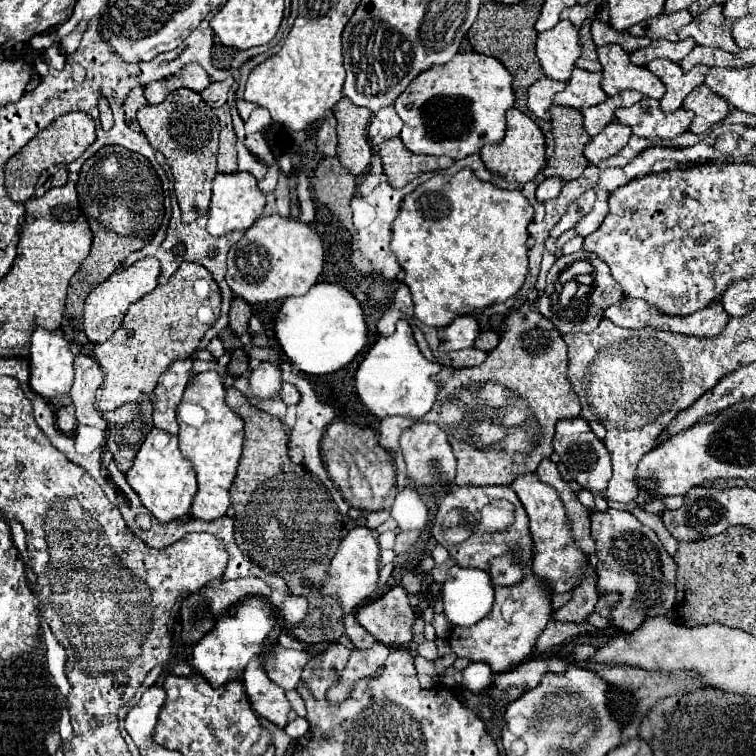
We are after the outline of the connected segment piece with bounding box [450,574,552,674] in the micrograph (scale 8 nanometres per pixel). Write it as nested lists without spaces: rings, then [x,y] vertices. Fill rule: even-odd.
[[[528,574],[520,584],[510,588],[496,588],[494,590],[494,606],[480,624],[474,624],[472,628],[454,628],[450,636],[450,646],[458,656],[470,658],[472,662],[486,662],[494,674],[512,670],[520,662],[524,662],[536,644],[536,638],[546,628],[552,604],[550,604],[552,590],[544,580],[540,580],[534,574]],[[510,616],[510,618],[506,618]]]

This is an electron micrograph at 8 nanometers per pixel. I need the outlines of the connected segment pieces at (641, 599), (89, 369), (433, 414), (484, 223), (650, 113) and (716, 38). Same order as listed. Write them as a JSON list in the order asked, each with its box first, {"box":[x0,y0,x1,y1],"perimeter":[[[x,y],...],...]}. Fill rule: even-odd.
[{"box":[592,508,676,632],"perimeter":[[[608,508],[604,512],[592,514],[592,538],[596,540],[596,556],[598,556],[598,586],[604,594],[618,592],[620,602],[616,602],[610,608],[610,616],[614,620],[614,626],[618,626],[622,632],[636,630],[648,616],[660,616],[666,614],[676,600],[676,564],[672,556],[666,552],[654,530],[644,526],[636,516],[632,516],[626,510],[614,510]]]},{"box":[70,356,106,430],"perimeter":[[[76,356],[74,358],[74,386],[70,390],[70,398],[76,406],[76,420],[86,426],[96,426],[106,430],[106,420],[96,408],[96,390],[104,382],[104,372],[98,362],[90,356]]]},{"box":[424,302,580,486],"perimeter":[[[530,302],[508,314],[506,322],[508,328],[500,338],[500,344],[488,354],[486,362],[474,368],[444,366],[444,370],[434,376],[434,380],[440,384],[440,394],[424,418],[438,424],[446,432],[458,462],[458,486],[510,486],[516,476],[536,472],[540,460],[554,452],[552,438],[556,422],[562,418],[576,418],[580,414],[580,400],[568,380],[566,344],[554,324],[542,314],[532,312]]]},{"box":[390,168,534,328],"perimeter":[[[470,168],[456,172],[452,178],[434,174],[410,192],[402,200],[400,216],[394,220],[390,246],[398,258],[398,264],[406,272],[404,282],[412,292],[416,318],[428,326],[444,328],[460,314],[472,314],[474,310],[484,310],[514,296],[522,288],[528,274],[526,226],[532,222],[532,216],[534,208],[520,190],[502,190],[490,182],[482,182]],[[442,202],[448,202],[444,212],[440,208]]]},{"box":[616,98,694,138],"perimeter":[[[642,98],[638,104],[628,108],[618,108],[616,118],[632,128],[636,136],[642,138],[676,138],[678,134],[686,132],[694,112],[684,108],[666,114],[660,110],[660,102],[654,98]]]},{"box":[678,6,740,54],"perimeter":[[[712,6],[704,14],[696,16],[690,24],[678,30],[678,38],[692,36],[696,44],[720,46],[722,50],[736,54],[740,48],[732,38],[732,20],[722,14],[722,6]]]}]

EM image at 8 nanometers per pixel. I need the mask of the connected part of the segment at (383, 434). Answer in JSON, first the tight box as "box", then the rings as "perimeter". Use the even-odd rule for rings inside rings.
{"box":[378,416,412,462],"perimeter":[[[390,416],[390,418],[384,418],[384,420],[380,422],[378,440],[380,440],[380,444],[382,444],[388,452],[392,452],[394,458],[398,458],[398,460],[394,460],[394,462],[404,462],[404,460],[402,460],[402,454],[400,454],[398,438],[400,438],[402,430],[408,428],[410,424],[412,424],[412,420],[408,420],[406,416]]]}

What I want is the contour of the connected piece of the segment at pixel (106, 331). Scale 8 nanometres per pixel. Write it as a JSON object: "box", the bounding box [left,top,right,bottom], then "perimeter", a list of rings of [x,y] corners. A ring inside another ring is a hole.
{"box":[84,256,160,344],"perimeter":[[[148,256],[124,268],[122,272],[114,272],[106,282],[98,284],[86,298],[86,306],[84,306],[84,332],[88,340],[94,344],[106,342],[122,324],[128,306],[138,302],[142,296],[150,294],[158,286],[158,276],[160,276],[160,264],[154,256]]]}

